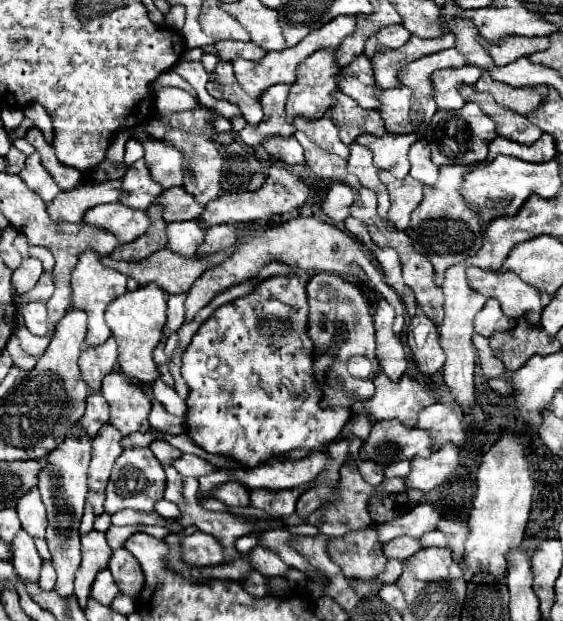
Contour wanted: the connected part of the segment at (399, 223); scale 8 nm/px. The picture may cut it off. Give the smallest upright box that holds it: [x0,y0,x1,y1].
[379,171,423,231]

